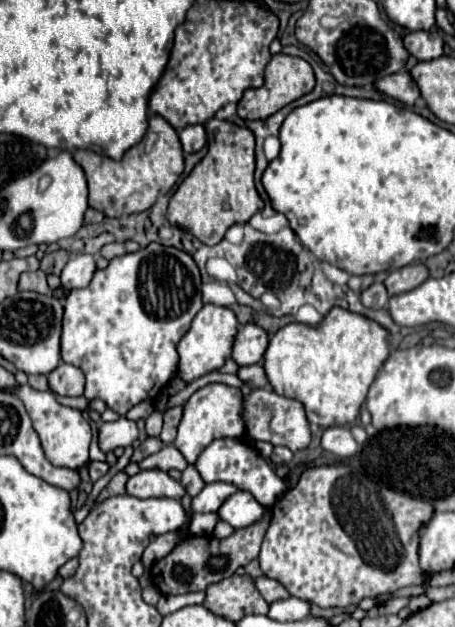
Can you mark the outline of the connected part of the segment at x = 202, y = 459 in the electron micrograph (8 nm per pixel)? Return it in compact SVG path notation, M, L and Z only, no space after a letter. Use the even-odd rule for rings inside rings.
M215 439L215 441L199 455L199 459L197 459L197 463L195 463L195 469L199 471L199 475L201 475L201 479L203 479L205 483L215 483L215 481L231 483L231 485L235 485L237 489L245 489L245 491L253 493L253 497L255 497L259 503L267 505L267 507L271 507L271 505L275 503L275 499L285 491L283 479L279 479L279 477L275 475L275 471L273 471L271 465L261 457L261 453L259 453L255 447L251 447L251 445L247 445L247 443L239 441L239 439Z

